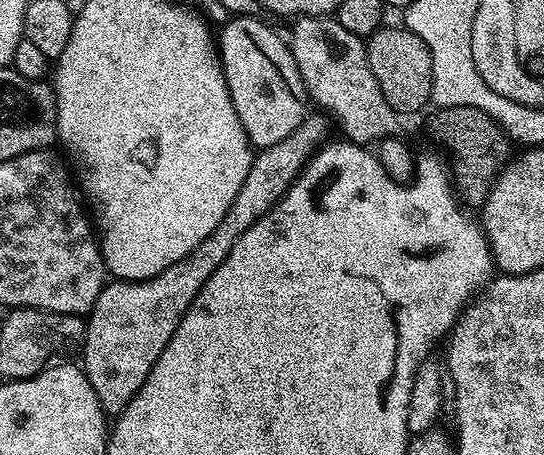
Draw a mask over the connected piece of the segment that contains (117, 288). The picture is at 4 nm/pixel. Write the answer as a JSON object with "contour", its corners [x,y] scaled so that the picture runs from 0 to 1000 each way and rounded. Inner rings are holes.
{"contour":[[[570,248],[528,308],[485,323],[467,345],[461,378],[454,378],[454,396],[447,396],[447,413],[439,413],[439,431],[432,431],[432,448],[425,448],[417,475],[403,484],[395,510],[388,510],[358,554],[336,563],[336,571],[314,580],[314,589],[292,598],[292,607],[261,620],[208,615],[182,642],[182,659],[175,659],[160,692],[156,749],[145,787],[151,787],[160,835],[167,835],[167,853],[175,853],[175,870],[182,870],[195,912],[221,910],[256,853],[263,853],[278,809],[285,809],[300,765],[307,765],[314,738],[322,738],[322,721],[329,721],[373,624],[381,624],[395,589],[417,571],[439,519],[447,519],[461,492],[476,486],[539,411],[563,356],[599,310],[596,266],[599,262],[588,248]]]}

